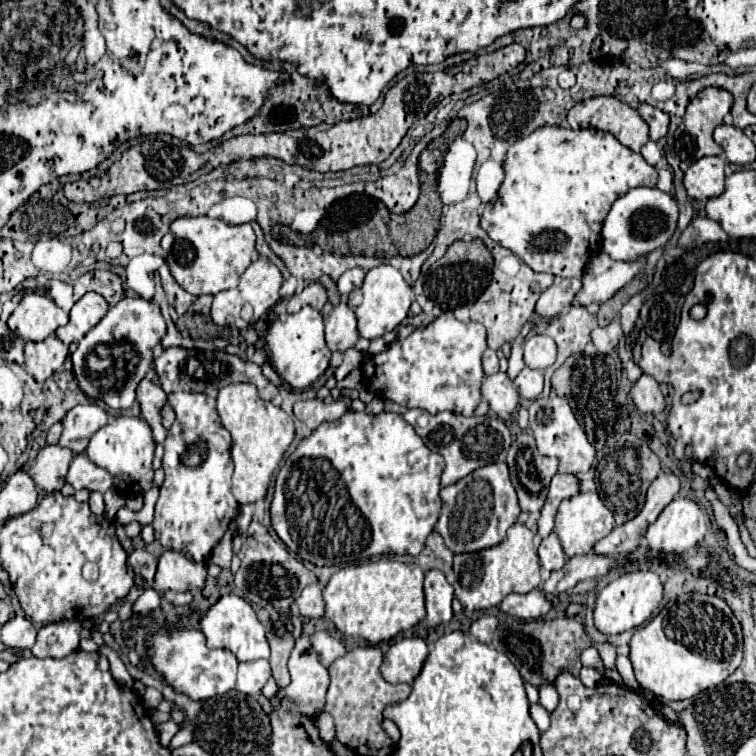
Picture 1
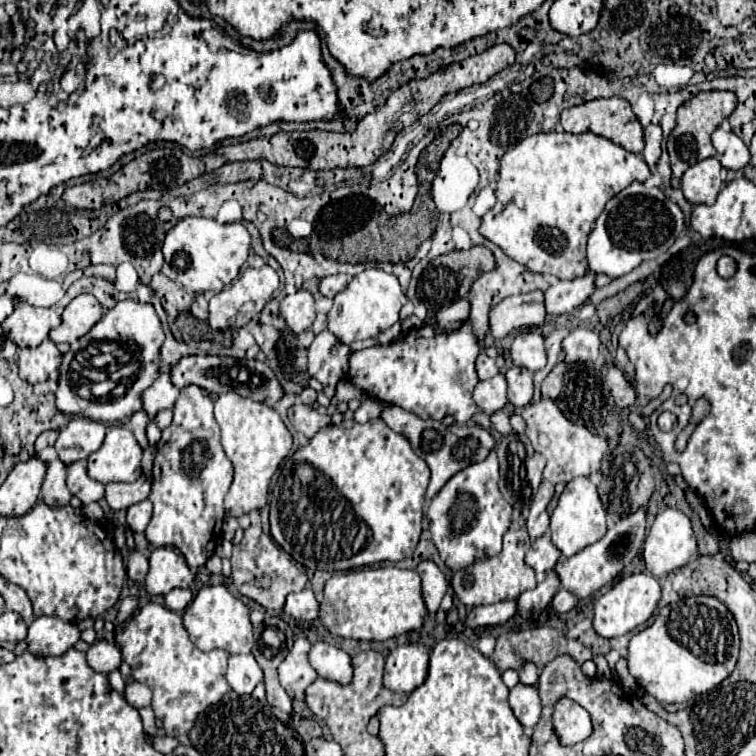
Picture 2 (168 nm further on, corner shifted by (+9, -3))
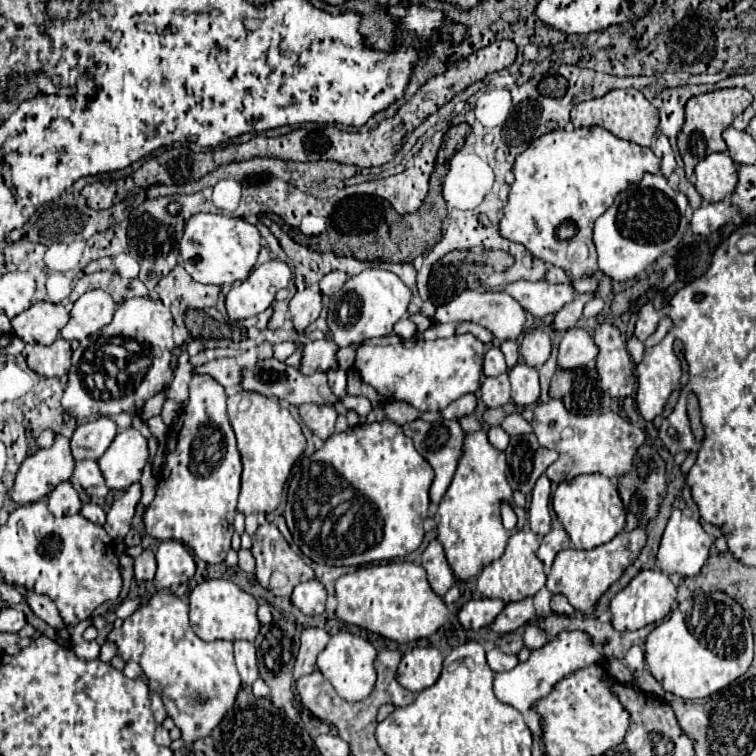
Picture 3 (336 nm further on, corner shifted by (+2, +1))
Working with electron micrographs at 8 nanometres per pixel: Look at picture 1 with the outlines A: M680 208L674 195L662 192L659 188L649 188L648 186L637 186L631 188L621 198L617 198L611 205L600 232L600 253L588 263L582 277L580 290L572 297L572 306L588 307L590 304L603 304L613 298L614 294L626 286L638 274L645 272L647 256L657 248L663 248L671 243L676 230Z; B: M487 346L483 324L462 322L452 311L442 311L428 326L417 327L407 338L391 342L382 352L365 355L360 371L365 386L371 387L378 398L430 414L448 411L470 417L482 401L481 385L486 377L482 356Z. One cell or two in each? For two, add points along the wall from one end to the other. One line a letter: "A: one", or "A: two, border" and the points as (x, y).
A: two, border (601, 252), (623, 262), (632, 262), (642, 256), (646, 257)
B: one

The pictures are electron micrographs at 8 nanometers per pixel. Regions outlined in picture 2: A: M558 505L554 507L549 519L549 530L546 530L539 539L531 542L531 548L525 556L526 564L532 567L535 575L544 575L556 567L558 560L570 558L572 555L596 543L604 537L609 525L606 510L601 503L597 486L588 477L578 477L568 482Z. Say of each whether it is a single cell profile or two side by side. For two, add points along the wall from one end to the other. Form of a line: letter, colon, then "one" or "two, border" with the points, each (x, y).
A: two, border (549, 530), (550, 540), (562, 556)

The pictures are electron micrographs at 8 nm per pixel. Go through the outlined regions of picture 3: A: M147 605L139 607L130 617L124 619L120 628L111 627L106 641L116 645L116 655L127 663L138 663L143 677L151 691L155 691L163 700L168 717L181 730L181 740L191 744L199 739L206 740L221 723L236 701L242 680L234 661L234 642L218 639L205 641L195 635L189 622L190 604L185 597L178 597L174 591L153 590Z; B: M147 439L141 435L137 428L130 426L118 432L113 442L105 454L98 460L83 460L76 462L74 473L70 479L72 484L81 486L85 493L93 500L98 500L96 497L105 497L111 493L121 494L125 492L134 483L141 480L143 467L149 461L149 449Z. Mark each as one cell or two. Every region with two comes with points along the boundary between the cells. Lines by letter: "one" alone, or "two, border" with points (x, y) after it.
A: one
B: two, border (98, 460), (102, 477), (111, 492)

